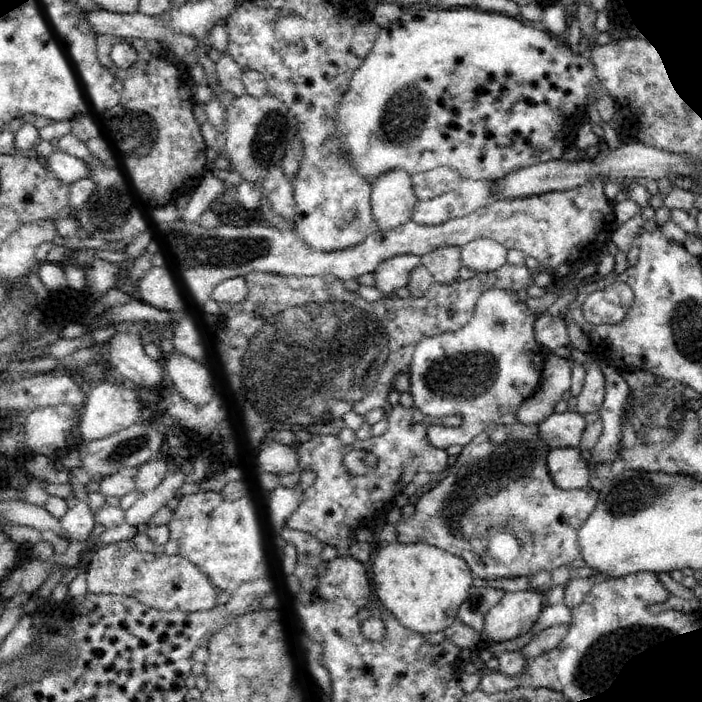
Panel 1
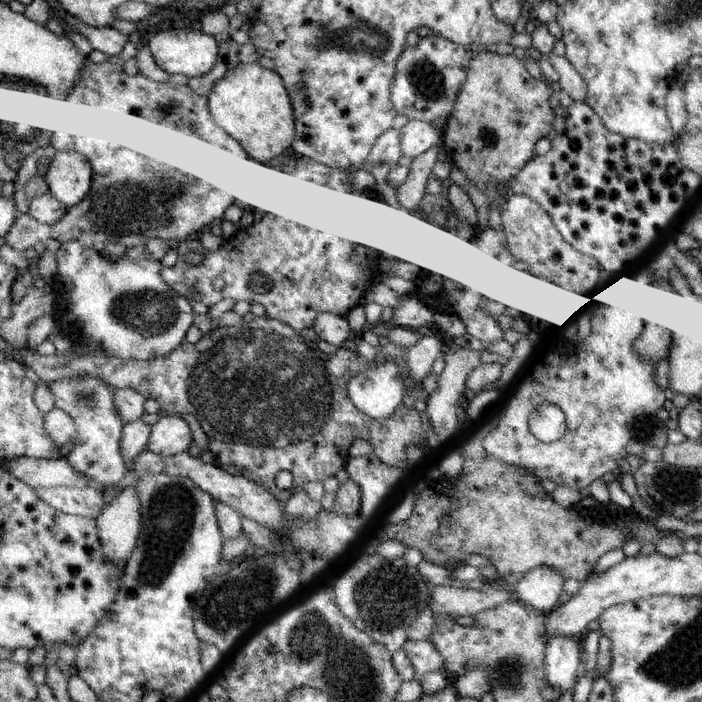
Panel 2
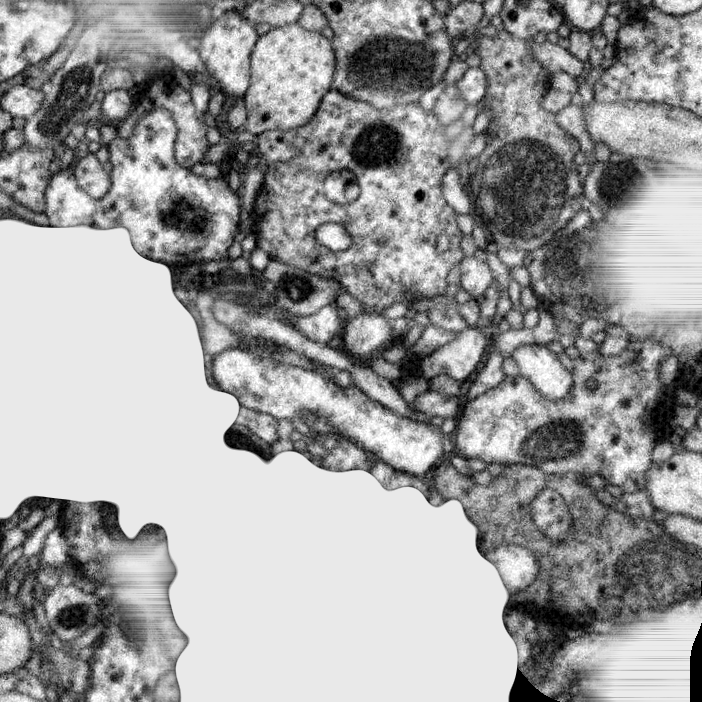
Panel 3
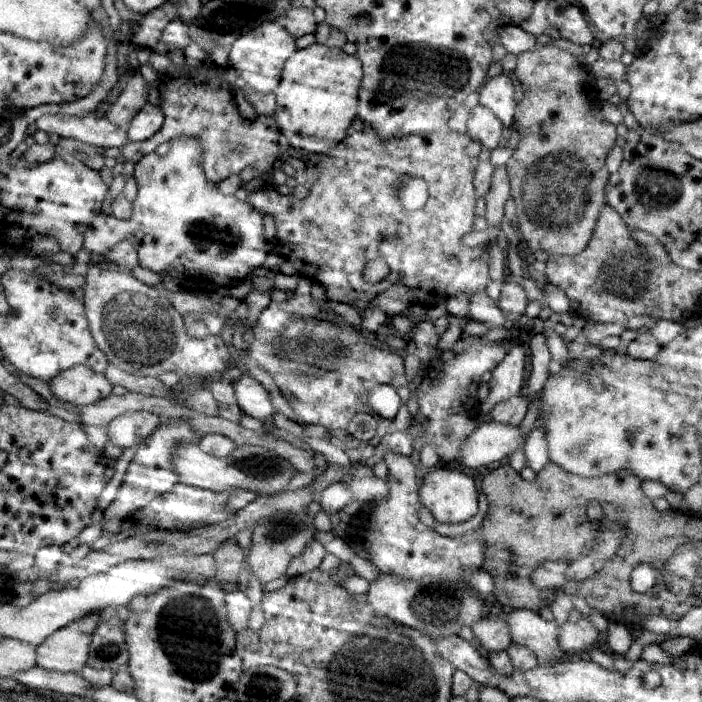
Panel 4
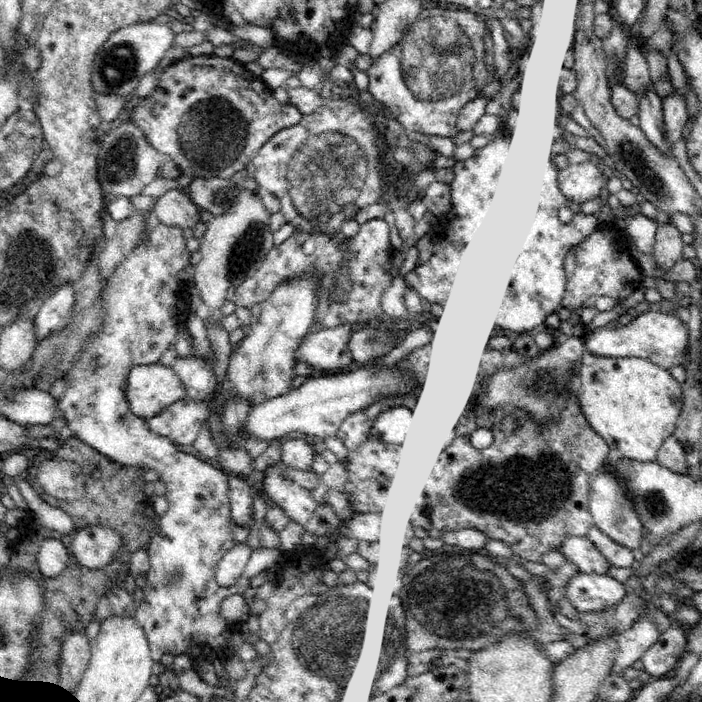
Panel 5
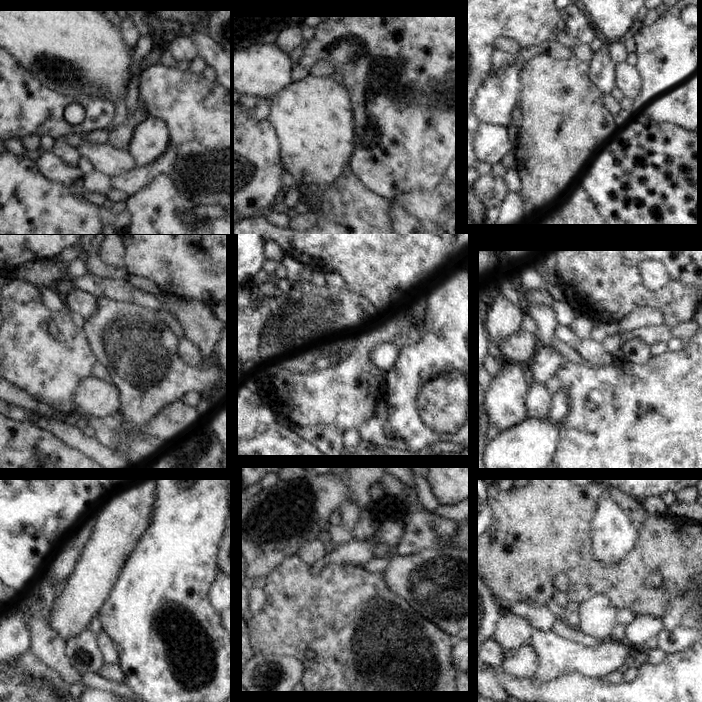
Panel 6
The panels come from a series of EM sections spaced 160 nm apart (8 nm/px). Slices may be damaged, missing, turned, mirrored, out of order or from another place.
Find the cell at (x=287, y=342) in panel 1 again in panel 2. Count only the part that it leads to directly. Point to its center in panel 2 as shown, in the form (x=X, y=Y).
(x=270, y=398)

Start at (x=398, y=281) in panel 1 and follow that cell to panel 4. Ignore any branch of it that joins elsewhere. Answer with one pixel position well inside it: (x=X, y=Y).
(x=253, y=400)

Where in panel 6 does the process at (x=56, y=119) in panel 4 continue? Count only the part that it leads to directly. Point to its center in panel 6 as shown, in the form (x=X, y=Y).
(x=112, y=162)

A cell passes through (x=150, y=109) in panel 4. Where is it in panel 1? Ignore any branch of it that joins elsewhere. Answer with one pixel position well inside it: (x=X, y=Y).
(x=567, y=469)

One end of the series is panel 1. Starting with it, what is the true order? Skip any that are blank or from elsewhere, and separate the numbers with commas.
1, 2, 6, 4, 3, 5

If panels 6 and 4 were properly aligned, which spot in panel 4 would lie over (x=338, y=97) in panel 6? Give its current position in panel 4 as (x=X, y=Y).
(x=343, y=69)

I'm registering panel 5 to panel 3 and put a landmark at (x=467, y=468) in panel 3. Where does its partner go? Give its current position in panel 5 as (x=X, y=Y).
(x=169, y=470)

